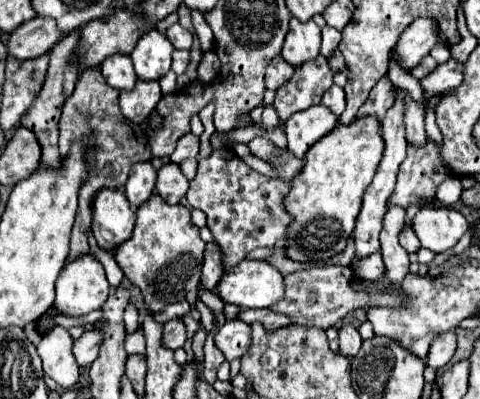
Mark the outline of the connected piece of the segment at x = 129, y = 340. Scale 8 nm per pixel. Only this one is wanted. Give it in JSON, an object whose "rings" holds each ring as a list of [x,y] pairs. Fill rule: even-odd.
{"rings":[[[141,329],[125,337],[125,349],[127,353],[145,353],[145,337]]]}

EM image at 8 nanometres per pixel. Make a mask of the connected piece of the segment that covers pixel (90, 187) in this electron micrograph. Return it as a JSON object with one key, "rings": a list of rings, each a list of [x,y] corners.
{"rings":[[[99,67],[93,69],[83,69],[81,77],[75,85],[75,91],[67,97],[67,101],[61,107],[61,119],[59,119],[59,151],[61,157],[67,155],[69,143],[85,137],[93,137],[93,153],[89,157],[89,179],[87,185],[83,185],[79,193],[79,213],[75,219],[75,229],[71,233],[71,253],[67,257],[67,263],[75,261],[77,257],[89,255],[89,243],[87,243],[87,233],[91,227],[91,213],[93,213],[93,197],[101,189],[117,189],[125,185],[129,169],[135,163],[143,163],[151,159],[151,149],[147,143],[147,135],[143,131],[137,131],[137,125],[127,121],[121,113],[119,107],[119,91],[107,85],[105,77],[101,75]]]}

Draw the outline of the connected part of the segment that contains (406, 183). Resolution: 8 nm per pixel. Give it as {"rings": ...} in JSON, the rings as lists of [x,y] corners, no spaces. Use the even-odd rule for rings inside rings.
{"rings":[[[427,141],[423,149],[409,145],[387,207],[427,207],[427,203],[435,199],[439,183],[443,183],[447,177],[449,173],[443,167],[439,149],[433,145],[433,141]]]}

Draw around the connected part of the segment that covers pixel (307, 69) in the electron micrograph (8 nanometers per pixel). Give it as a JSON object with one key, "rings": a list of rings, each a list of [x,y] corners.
{"rings":[[[323,55],[307,61],[305,65],[295,67],[291,81],[277,89],[273,101],[281,123],[285,123],[295,111],[303,111],[309,109],[313,103],[319,103],[321,93],[327,91],[331,85],[333,73]]]}

